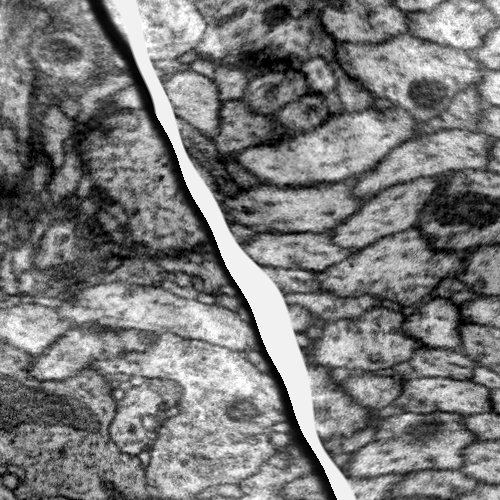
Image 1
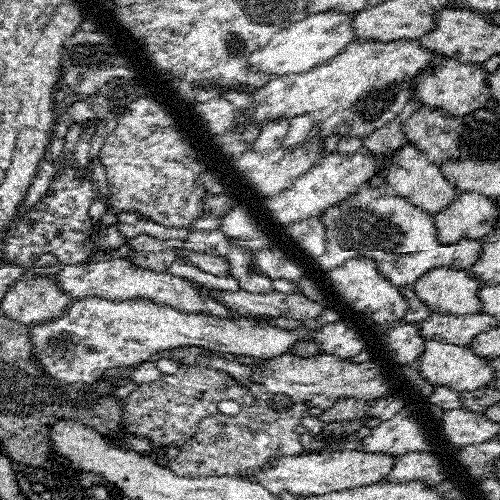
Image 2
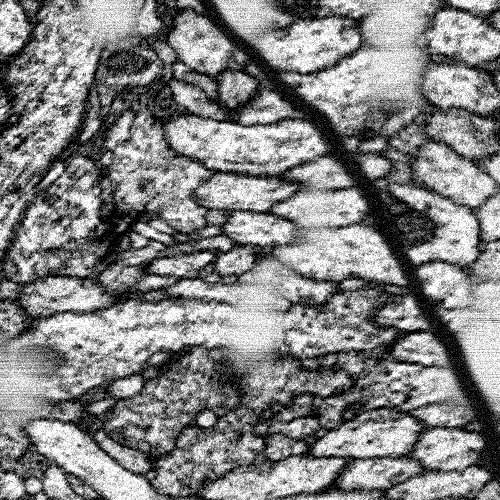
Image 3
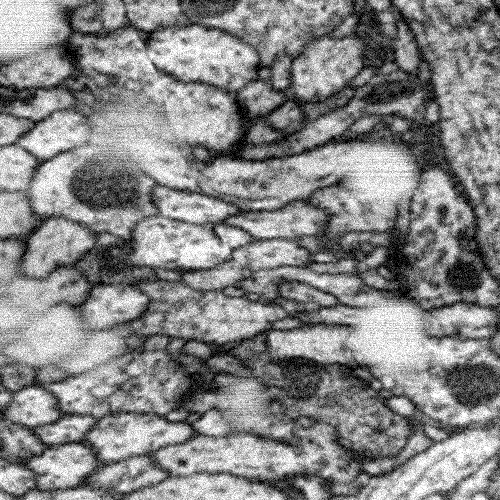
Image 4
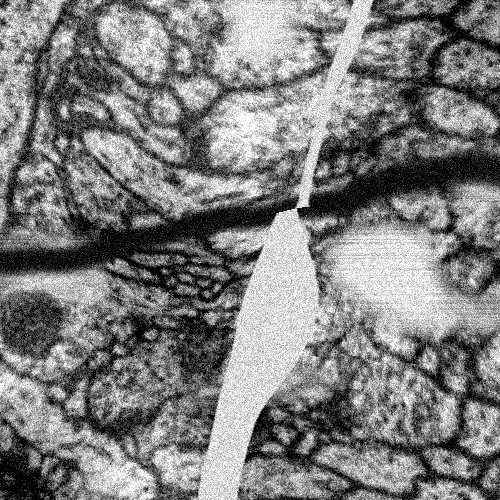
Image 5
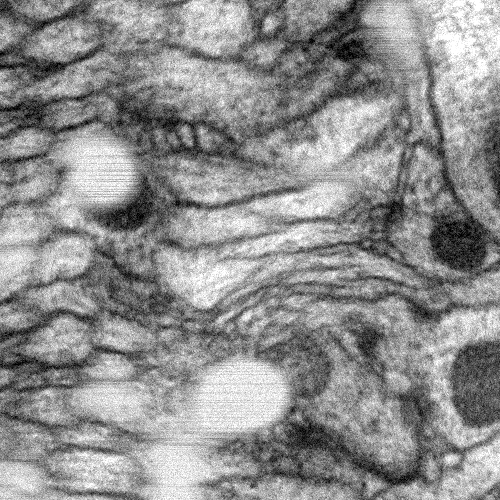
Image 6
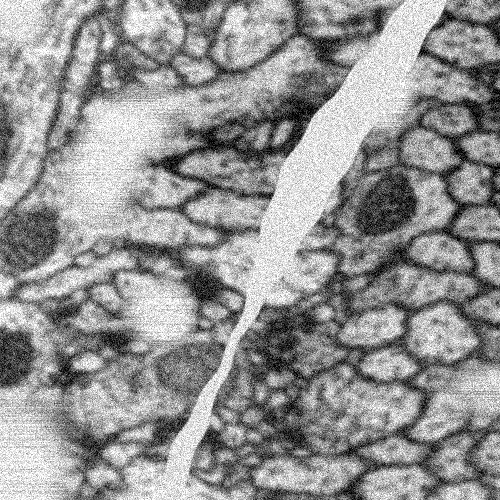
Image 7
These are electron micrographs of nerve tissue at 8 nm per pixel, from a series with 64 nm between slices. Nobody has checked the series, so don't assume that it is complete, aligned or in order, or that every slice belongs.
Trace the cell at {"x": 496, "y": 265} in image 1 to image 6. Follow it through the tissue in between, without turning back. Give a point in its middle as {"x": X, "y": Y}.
{"x": 72, "y": 256}

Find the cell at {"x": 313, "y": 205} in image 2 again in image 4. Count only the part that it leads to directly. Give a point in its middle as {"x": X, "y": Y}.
{"x": 167, "y": 164}

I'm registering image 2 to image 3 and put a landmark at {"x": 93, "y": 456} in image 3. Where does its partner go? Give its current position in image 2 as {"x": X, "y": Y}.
{"x": 103, "y": 448}

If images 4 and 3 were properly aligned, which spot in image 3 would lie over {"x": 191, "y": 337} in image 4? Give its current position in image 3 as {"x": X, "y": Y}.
{"x": 311, "y": 355}

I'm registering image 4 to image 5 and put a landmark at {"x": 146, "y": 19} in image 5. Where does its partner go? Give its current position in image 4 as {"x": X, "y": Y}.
{"x": 322, "y": 36}

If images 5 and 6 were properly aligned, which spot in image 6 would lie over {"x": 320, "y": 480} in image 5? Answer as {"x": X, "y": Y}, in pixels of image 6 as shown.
{"x": 231, "y": 490}

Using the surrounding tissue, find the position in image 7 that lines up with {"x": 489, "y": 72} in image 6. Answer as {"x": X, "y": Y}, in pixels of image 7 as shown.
{"x": 4, "y": 85}

